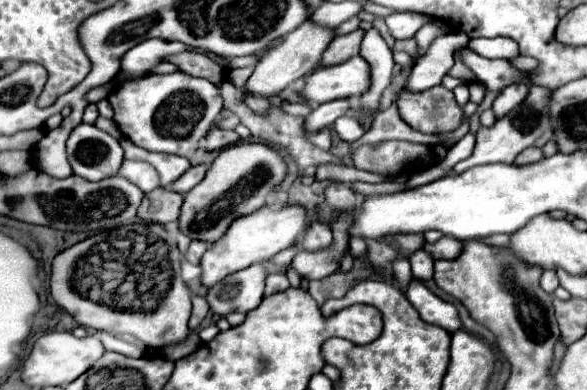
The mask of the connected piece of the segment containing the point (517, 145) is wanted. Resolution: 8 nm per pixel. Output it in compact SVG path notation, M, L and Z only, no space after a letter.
M531 86L529 96L525 98L525 102L521 106L517 106L517 110L511 110L507 116L499 118L493 126L489 128L479 128L477 130L477 144L475 150L469 158L461 160L459 164L455 164L453 172L461 174L473 166L481 166L481 164L497 164L497 162L505 162L511 164L515 160L515 156L519 152L523 152L529 146L543 146L549 138L551 138L551 128L549 128L549 118L547 118L547 102L549 102L549 94L551 90L541 88L541 86Z

